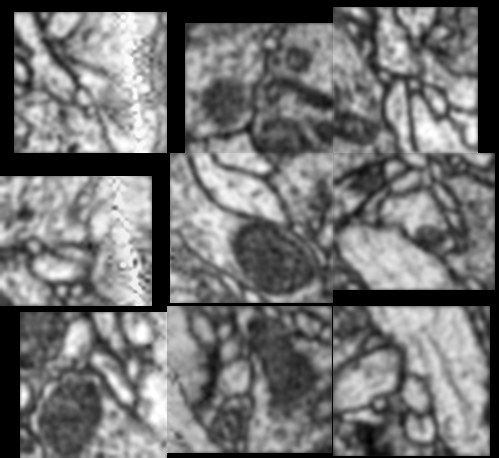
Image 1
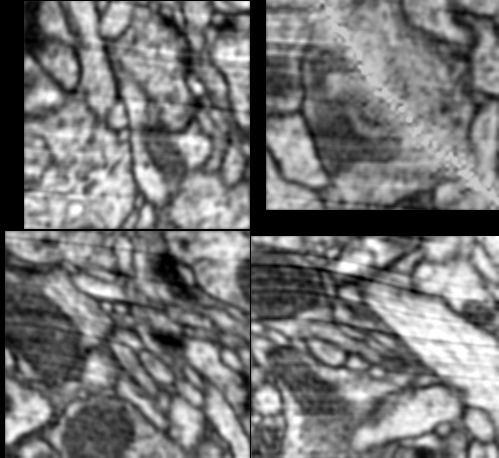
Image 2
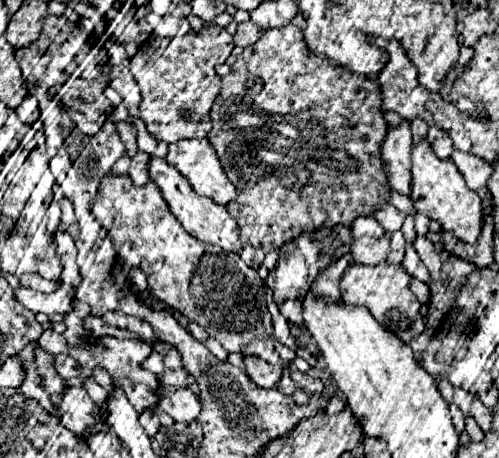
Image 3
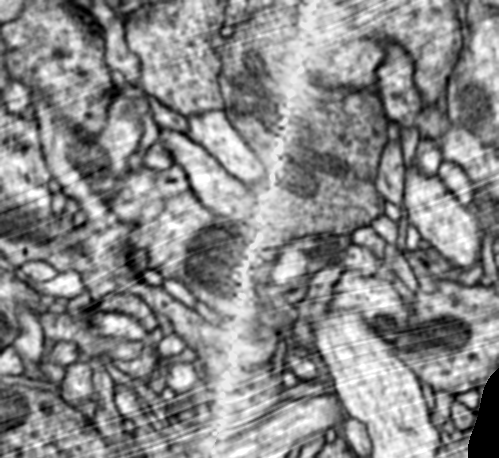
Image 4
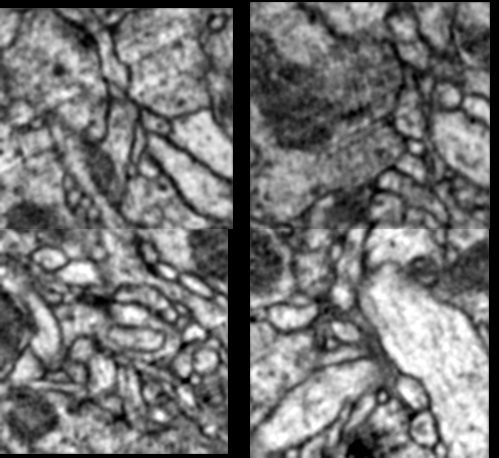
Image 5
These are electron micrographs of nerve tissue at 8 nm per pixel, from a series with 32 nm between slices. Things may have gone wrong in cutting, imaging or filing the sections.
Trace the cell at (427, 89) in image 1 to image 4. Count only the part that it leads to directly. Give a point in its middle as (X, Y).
(428, 157)

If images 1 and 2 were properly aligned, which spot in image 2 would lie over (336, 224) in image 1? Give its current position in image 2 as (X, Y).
(362, 271)

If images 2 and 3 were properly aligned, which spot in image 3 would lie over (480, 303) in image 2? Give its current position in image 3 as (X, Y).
(404, 306)

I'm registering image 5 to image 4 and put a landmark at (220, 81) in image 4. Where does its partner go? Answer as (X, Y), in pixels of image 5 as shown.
(210, 78)

